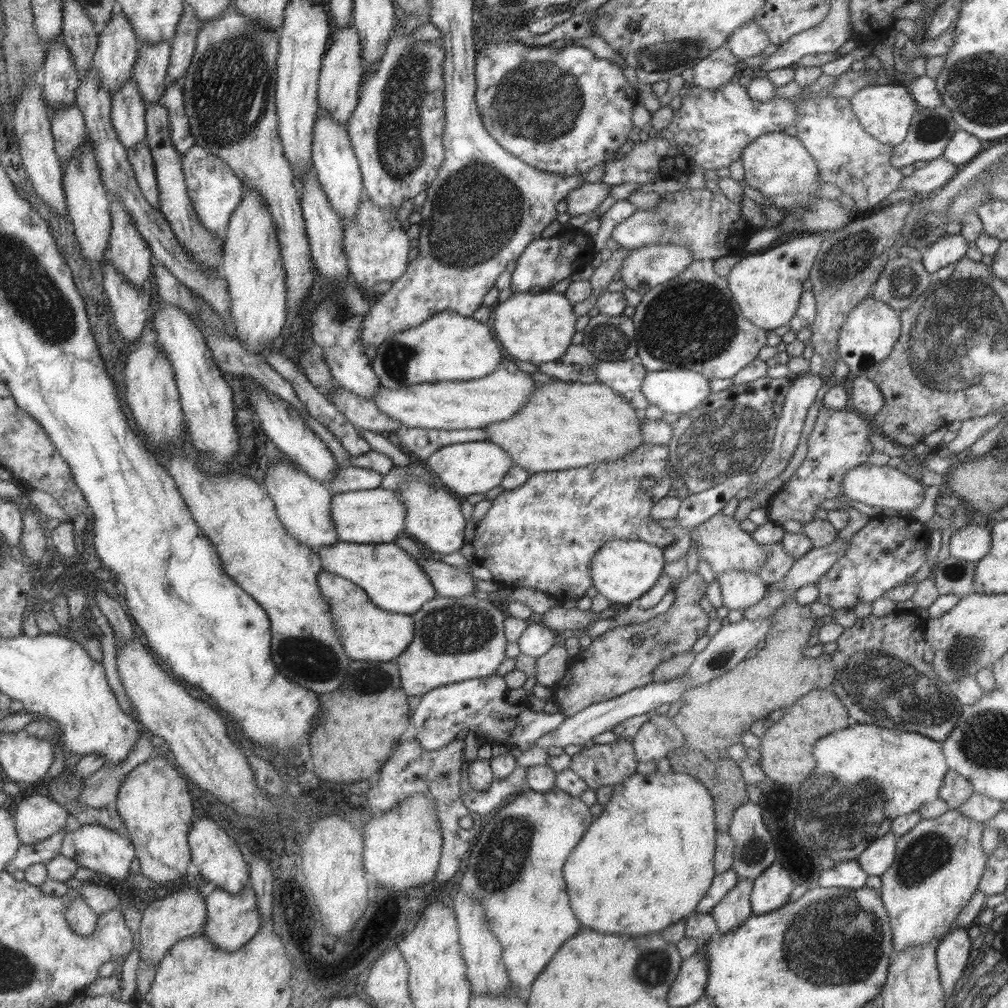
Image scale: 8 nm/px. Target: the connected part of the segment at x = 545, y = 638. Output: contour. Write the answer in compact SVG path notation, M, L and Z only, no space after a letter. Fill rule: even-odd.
M531 620L517 643L522 653L538 658L546 654L559 641L561 639L558 632Z

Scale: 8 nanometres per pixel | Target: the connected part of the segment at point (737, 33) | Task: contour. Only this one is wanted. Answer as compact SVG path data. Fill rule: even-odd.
M752 20L731 32L726 47L732 54L743 60L760 55L770 43L766 31Z

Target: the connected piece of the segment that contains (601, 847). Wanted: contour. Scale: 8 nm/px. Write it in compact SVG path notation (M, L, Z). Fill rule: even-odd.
M674 771L638 772L614 785L611 799L588 827L576 850L568 855L563 875L570 906L578 920L592 930L610 934L660 933L664 928L690 918L711 887L715 869L717 828L714 801L706 785L692 774Z

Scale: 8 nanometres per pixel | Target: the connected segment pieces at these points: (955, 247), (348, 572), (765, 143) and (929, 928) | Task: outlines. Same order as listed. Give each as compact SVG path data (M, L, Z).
M946 234L938 242L923 251L920 261L928 272L935 274L941 268L952 263L956 264L964 258L968 249L968 240L962 235Z
M338 541L321 546L317 551L323 571L336 574L356 584L366 592L370 601L382 610L413 615L426 602L436 598L430 578L395 542L360 544Z
M783 132L763 134L742 152L741 160L745 168L743 183L759 190L773 205L785 211L782 223L775 228L790 234L790 238L808 233L826 235L850 224L851 211L840 207L837 199L826 200L817 196L820 184L817 181L816 161L797 137Z
M948 809L942 816L921 819L910 832L898 838L895 859L888 870L880 875L882 880L880 896L892 929L894 952L889 958L891 963L895 961L896 954L901 950L928 945L935 938L945 936L960 911L978 890L988 858L981 847L983 829L981 822L964 816L957 809Z

